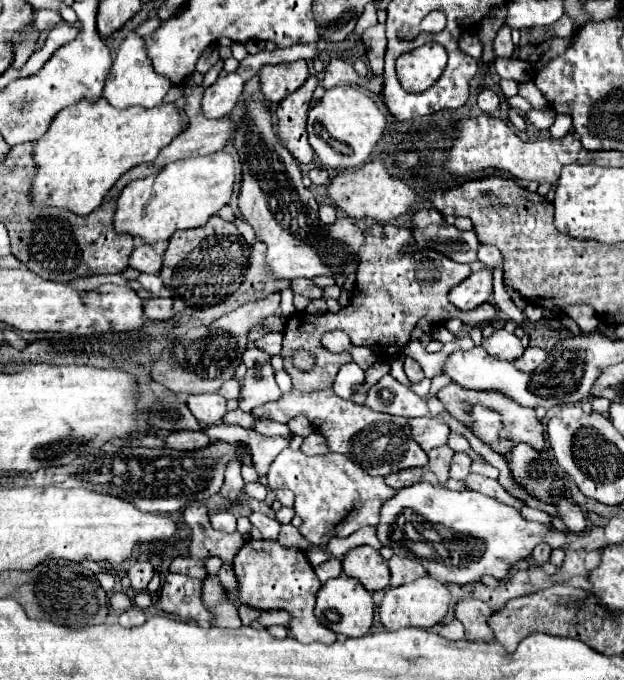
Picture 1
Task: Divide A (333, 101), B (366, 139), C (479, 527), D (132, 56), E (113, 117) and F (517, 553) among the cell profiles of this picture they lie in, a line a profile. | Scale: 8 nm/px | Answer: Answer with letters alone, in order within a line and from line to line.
A B
C F
D
E

